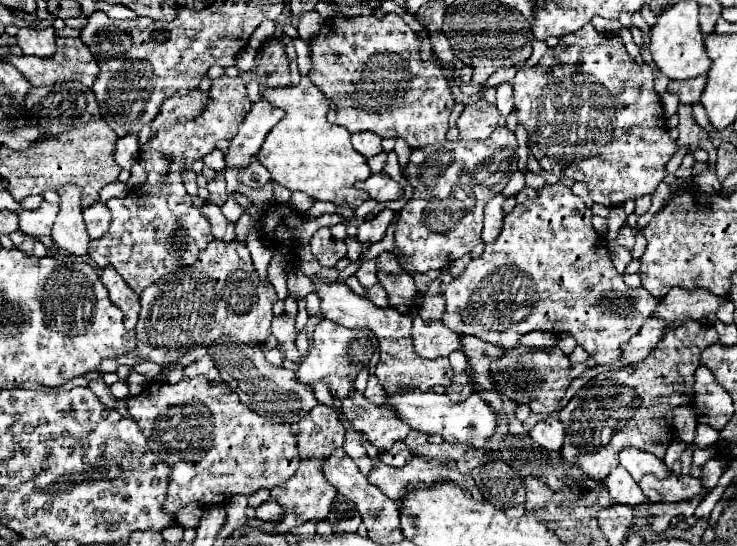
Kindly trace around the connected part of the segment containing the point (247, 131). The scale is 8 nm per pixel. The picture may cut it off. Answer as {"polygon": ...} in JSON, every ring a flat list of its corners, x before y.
{"polygon":[[266,99,254,103,252,111,246,115,238,135,230,141,228,153,224,157,226,167,244,169,250,165,250,159,260,151,268,131,284,117,282,109,272,107]]}

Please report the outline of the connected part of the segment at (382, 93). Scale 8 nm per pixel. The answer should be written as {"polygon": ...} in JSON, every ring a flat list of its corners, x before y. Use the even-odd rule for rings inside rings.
{"polygon":[[396,13,386,15,384,19,376,19,374,15,358,15,358,17,334,17,328,19,328,23,322,25,320,35,310,39,310,57,312,57,312,69,308,73,310,81,324,93,324,97,330,101,330,111,328,111,328,119,330,123,338,123,340,127,346,127,350,133,360,133,360,131,370,131,376,133,380,137,402,137,410,147,424,147,430,143,442,143,446,139,446,133,450,129,450,113,454,107,454,97,452,91,448,87,446,77,442,75,442,67,438,65,438,61,420,61,420,39,412,33,412,29,404,23,404,19]]}

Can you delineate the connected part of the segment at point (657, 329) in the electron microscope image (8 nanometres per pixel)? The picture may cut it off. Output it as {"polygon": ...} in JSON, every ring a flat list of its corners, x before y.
{"polygon":[[654,317,646,319,638,335,634,335,634,339,630,339,626,347,622,347,620,365,634,365,644,361,648,353,656,347,656,343,664,337,664,333,666,333,666,323,662,319,654,319]]}

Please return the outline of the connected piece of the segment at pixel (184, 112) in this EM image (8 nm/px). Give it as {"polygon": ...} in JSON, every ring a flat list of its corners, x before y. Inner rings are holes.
{"polygon":[[198,89,188,91,186,97,174,95,172,99,166,99,166,103,162,103,154,123,150,123,150,137,154,137,154,131,158,131,158,127,162,127,162,123,170,123,170,119,196,119,200,115,200,109,206,105,208,95,200,93]]}

